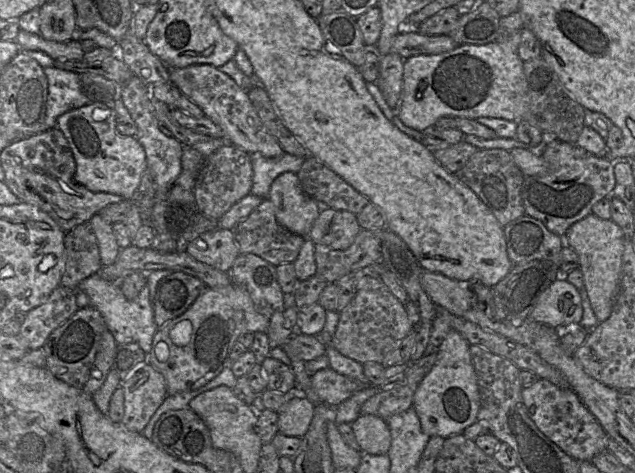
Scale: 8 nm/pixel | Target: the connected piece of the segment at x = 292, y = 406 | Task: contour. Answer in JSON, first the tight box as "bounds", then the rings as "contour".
{"bounds":[278,393,315,438],"contour":[[[293,393],[278,411],[279,433],[302,438],[313,419],[315,405],[300,393]]]}

